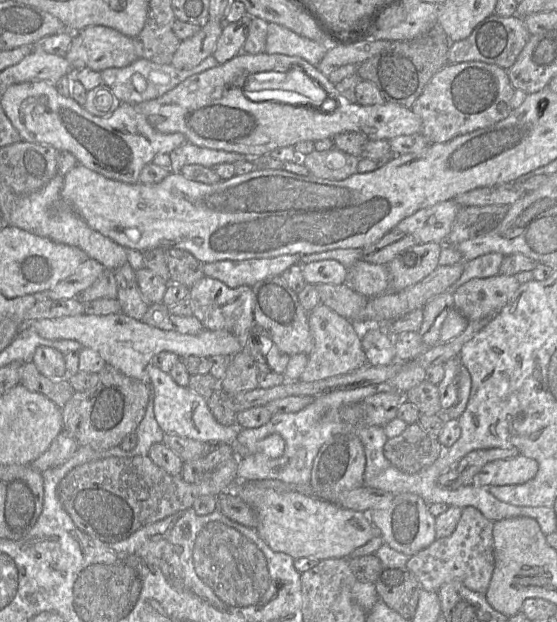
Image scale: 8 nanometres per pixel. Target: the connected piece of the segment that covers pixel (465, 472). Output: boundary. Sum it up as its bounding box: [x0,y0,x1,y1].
[456,448,520,486]

